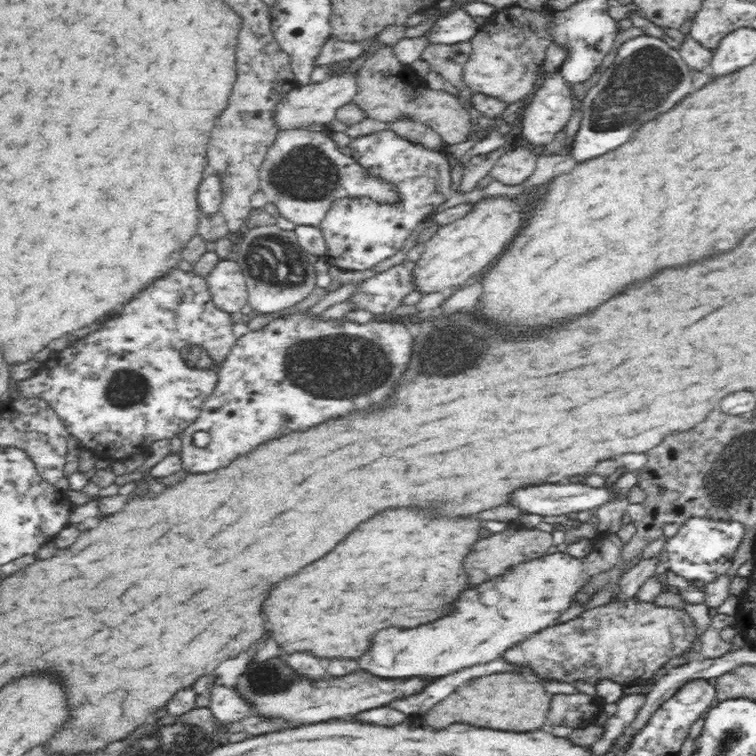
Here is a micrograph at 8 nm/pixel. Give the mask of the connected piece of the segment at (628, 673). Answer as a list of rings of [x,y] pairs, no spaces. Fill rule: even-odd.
[[[634,597],[630,598],[627,602],[608,602],[606,605],[585,610],[581,613],[581,615],[574,619],[545,628],[543,631],[530,636],[528,640],[524,640],[524,642],[517,644],[516,648],[514,648],[514,650],[506,656],[506,660],[516,662],[516,664],[534,665],[534,669],[538,671],[538,675],[552,677],[569,683],[582,679],[593,684],[596,679],[608,677],[621,682],[624,686],[627,686],[634,683],[646,683],[650,680],[650,678],[654,678],[654,676],[656,676],[656,672],[658,672],[658,670],[662,670],[662,668],[667,668],[667,670],[672,669],[673,667],[670,666],[670,664],[672,664],[674,660],[684,660],[684,662],[686,662],[686,660],[692,661],[693,659],[690,658],[690,654],[694,654],[694,650],[696,650],[696,646],[700,644],[700,640],[702,640],[702,638],[700,638],[700,630],[698,630],[696,620],[694,620],[694,618],[690,618],[690,614],[687,614],[684,609],[676,608],[676,606],[657,606],[651,602],[642,602],[638,597]]]

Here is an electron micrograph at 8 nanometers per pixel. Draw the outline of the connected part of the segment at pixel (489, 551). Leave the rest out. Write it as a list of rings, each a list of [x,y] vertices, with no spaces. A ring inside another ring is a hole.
[[[536,528],[516,530],[506,529],[500,533],[492,534],[478,544],[476,552],[472,552],[472,558],[468,558],[468,572],[472,576],[474,584],[484,584],[490,582],[496,576],[504,576],[510,570],[522,566],[532,560],[540,560],[544,556],[549,556],[550,548],[554,546],[552,533]]]

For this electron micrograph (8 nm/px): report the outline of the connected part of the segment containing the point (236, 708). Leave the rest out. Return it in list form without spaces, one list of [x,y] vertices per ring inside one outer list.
[[[214,685],[208,696],[208,709],[212,716],[224,724],[250,716],[249,706],[238,696],[233,687]]]

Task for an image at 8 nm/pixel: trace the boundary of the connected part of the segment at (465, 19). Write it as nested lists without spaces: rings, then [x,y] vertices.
[[[458,9],[434,24],[432,30],[426,33],[430,42],[458,47],[468,43],[481,30],[481,25],[463,9]]]

